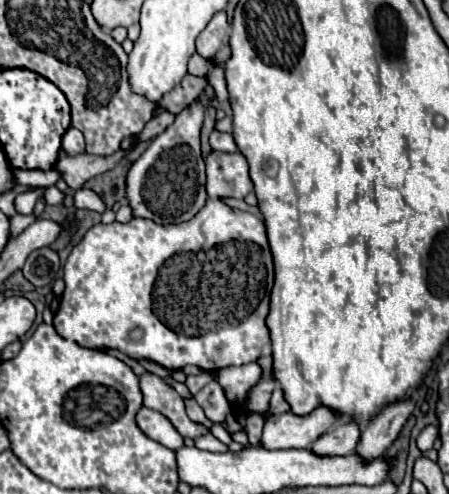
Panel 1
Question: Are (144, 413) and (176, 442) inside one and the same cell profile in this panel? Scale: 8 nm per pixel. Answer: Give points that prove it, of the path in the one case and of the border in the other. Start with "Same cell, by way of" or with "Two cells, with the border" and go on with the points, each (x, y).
Same cell, by way of (159, 424)

